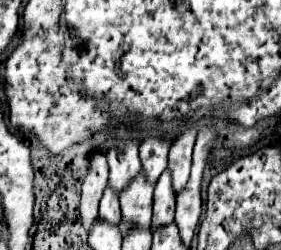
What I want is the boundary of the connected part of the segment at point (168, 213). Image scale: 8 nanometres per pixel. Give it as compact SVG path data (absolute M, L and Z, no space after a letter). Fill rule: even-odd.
M166 169L154 189L154 215L150 231L156 231L158 227L170 225L174 221L174 205L176 195L172 195L172 183L170 183L170 171Z

